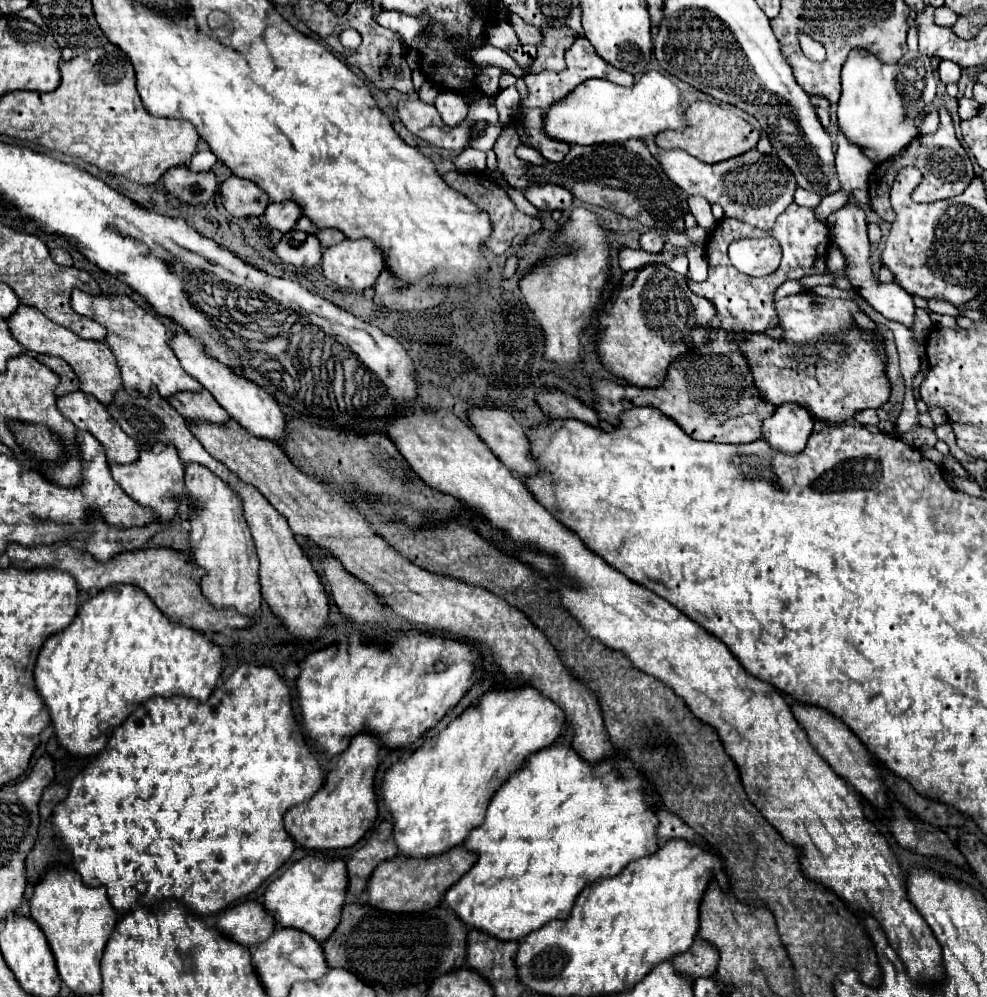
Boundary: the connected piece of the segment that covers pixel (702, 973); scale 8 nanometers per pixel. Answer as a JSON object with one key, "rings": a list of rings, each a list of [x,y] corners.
{"rings":[[[696,938],[688,952],[682,952],[680,956],[672,958],[672,966],[680,976],[686,976],[690,980],[698,978],[710,978],[716,972],[718,964],[718,952],[712,948],[712,944],[704,944],[704,940]]]}

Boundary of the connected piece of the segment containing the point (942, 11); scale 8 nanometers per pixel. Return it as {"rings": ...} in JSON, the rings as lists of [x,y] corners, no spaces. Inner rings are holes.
{"rings":[[[936,8],[936,12],[934,12],[934,20],[936,20],[936,24],[940,24],[940,26],[952,26],[954,22],[956,22],[956,14],[954,12],[950,12],[948,8]]]}

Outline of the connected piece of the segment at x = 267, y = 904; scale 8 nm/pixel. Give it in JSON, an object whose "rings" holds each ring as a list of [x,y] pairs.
{"rings":[[[308,854],[294,862],[282,876],[272,880],[264,890],[264,910],[284,928],[296,928],[324,942],[340,922],[346,898],[346,868],[342,860],[330,860],[324,854]]]}

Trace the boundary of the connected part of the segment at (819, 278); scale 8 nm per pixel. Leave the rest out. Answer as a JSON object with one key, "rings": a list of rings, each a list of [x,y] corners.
{"rings":[[[812,275],[798,280],[805,289],[813,289],[817,285],[832,285],[833,278],[829,275]]]}

